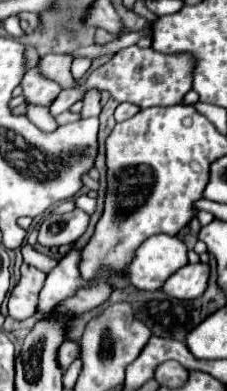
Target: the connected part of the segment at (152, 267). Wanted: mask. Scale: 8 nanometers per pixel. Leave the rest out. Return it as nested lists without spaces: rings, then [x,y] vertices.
[[[152,235],[134,253],[128,267],[130,283],[144,291],[156,291],[186,263],[188,247],[184,241],[170,235]]]

